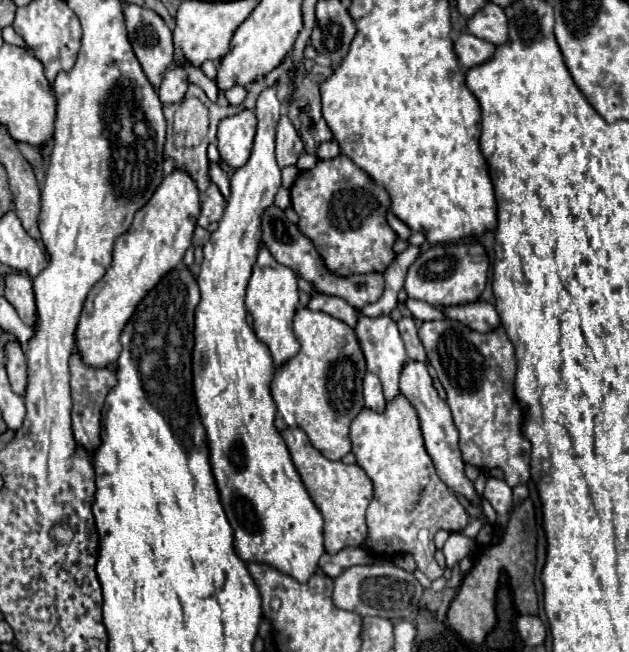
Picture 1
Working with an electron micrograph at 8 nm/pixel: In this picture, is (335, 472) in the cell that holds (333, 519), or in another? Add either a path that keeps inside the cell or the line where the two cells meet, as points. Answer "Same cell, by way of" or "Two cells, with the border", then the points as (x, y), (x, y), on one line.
Same cell, by way of (339, 495)

